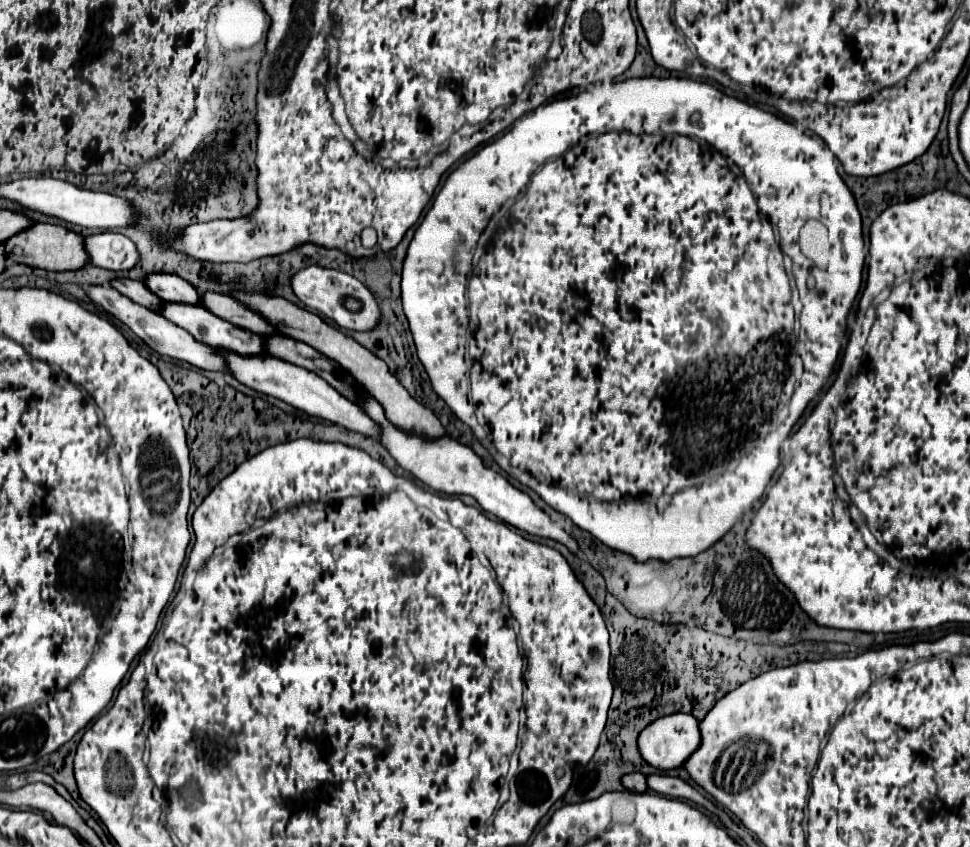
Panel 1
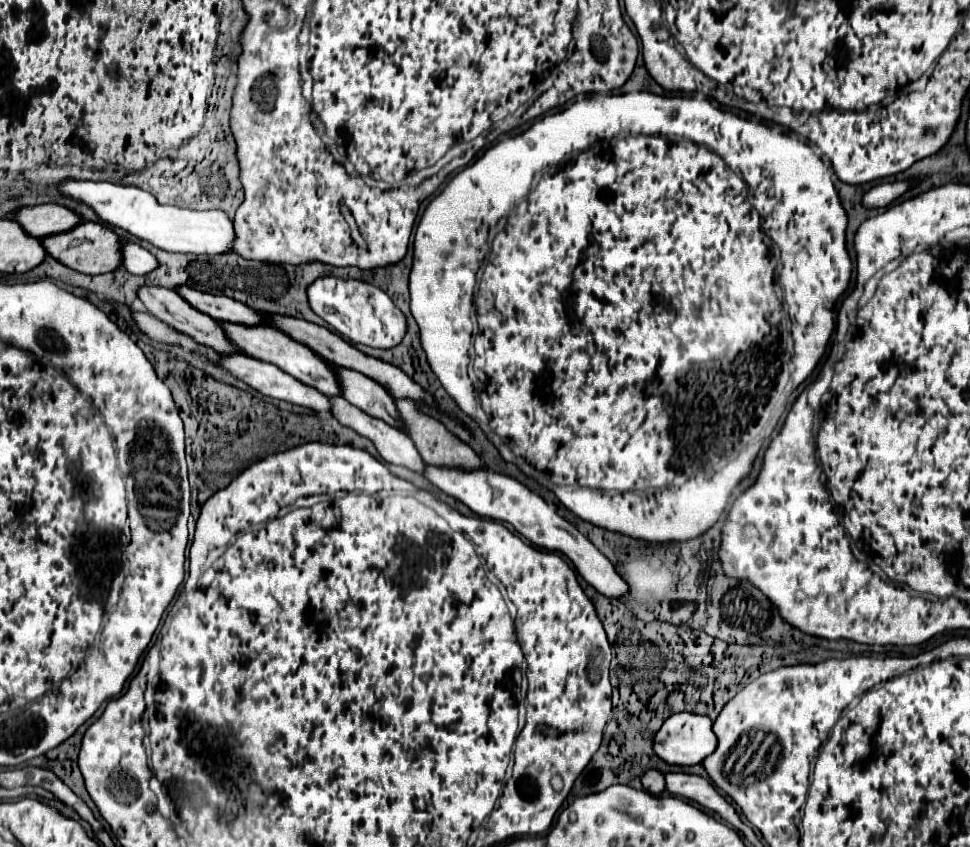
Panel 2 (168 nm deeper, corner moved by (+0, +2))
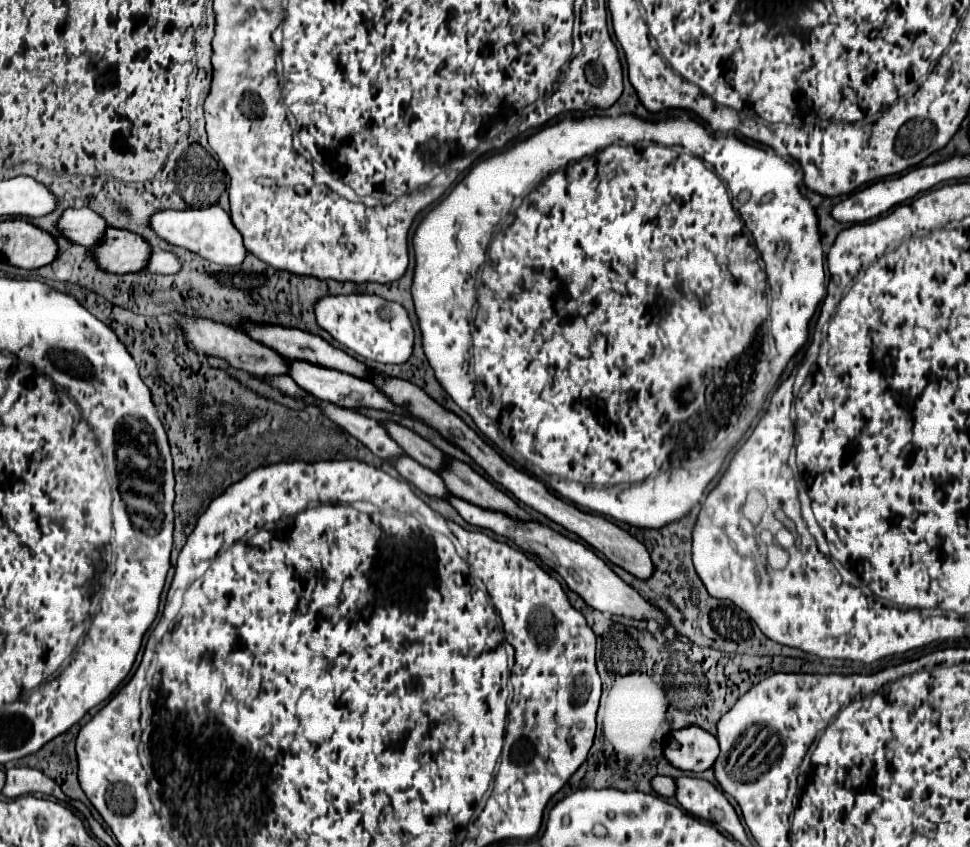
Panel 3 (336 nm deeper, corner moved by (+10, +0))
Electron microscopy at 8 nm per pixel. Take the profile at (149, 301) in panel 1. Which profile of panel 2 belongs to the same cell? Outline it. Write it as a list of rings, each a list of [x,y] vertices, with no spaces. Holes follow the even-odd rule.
[[[142,286],[142,288],[138,290],[138,300],[144,304],[144,308],[146,308],[150,314],[154,314],[156,318],[160,318],[160,320],[166,322],[168,326],[172,326],[172,328],[176,328],[176,330],[180,330],[180,332],[192,336],[192,338],[198,340],[200,344],[208,344],[208,346],[212,346],[214,350],[218,350],[218,352],[222,352],[222,354],[226,354],[226,352],[236,352],[236,346],[230,344],[230,342],[224,338],[224,332],[220,330],[220,326],[218,326],[210,316],[206,316],[206,314],[198,312],[196,308],[192,308],[192,306],[190,306],[184,298],[180,298],[174,290],[164,290],[164,288],[160,288],[160,286]]]

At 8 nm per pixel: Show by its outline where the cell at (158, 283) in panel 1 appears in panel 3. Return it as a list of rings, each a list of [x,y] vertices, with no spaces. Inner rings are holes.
[[[246,324],[244,330],[250,334],[250,338],[274,348],[276,352],[280,352],[282,356],[290,358],[290,360],[304,360],[310,364],[318,364],[322,368],[330,368],[330,370],[338,370],[338,372],[346,372],[350,376],[362,378],[362,380],[370,380],[372,378],[372,368],[368,368],[364,362],[356,360],[354,356],[346,354],[340,348],[334,348],[332,344],[328,344],[324,338],[314,336],[310,332],[302,332],[298,328],[280,328],[280,326],[254,326],[254,324]]]

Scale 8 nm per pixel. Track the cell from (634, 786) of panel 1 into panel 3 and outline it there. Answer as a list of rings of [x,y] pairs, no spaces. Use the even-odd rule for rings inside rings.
[[[656,776],[652,780],[652,788],[658,796],[662,798],[672,798],[674,796],[674,788],[676,788],[676,780],[668,778],[668,776]]]

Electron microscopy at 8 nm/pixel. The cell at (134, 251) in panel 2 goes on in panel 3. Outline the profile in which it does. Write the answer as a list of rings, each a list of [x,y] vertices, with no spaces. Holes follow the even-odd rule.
[[[154,252],[146,270],[158,272],[158,274],[174,274],[174,272],[180,272],[180,268],[182,268],[182,260],[176,254],[172,254],[172,252]]]

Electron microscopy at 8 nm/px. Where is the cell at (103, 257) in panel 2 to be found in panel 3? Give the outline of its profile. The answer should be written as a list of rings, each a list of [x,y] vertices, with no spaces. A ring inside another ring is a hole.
[[[108,228],[102,244],[96,248],[100,268],[114,274],[140,272],[146,268],[152,254],[152,246],[138,234],[118,228]]]

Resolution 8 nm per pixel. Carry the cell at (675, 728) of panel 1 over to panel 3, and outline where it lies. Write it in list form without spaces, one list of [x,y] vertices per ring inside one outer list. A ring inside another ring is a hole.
[[[698,726],[676,730],[664,742],[664,756],[680,770],[704,772],[714,766],[718,754],[718,740]]]

